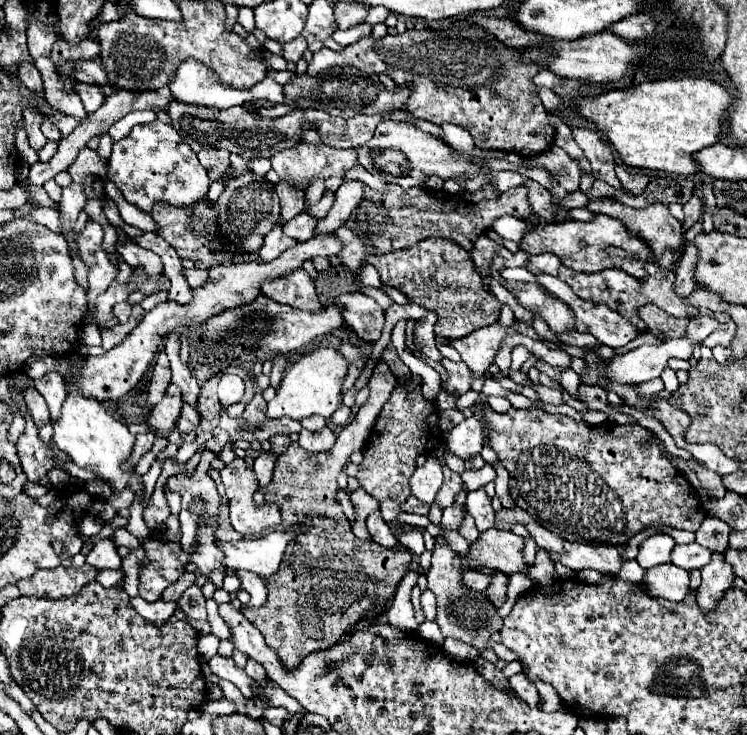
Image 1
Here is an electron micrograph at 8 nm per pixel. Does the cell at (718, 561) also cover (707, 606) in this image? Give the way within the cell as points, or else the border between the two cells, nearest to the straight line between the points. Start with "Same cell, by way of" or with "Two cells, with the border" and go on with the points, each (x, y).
Same cell, by way of (713, 588)

